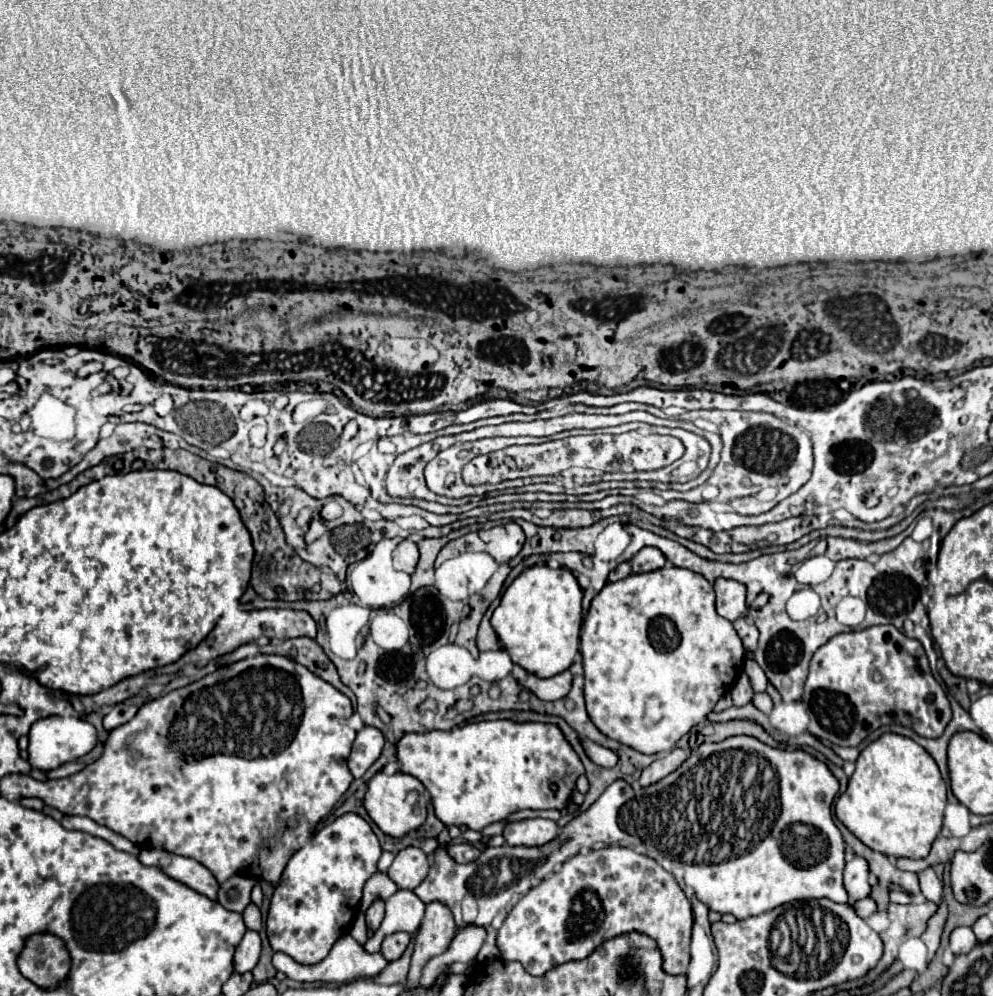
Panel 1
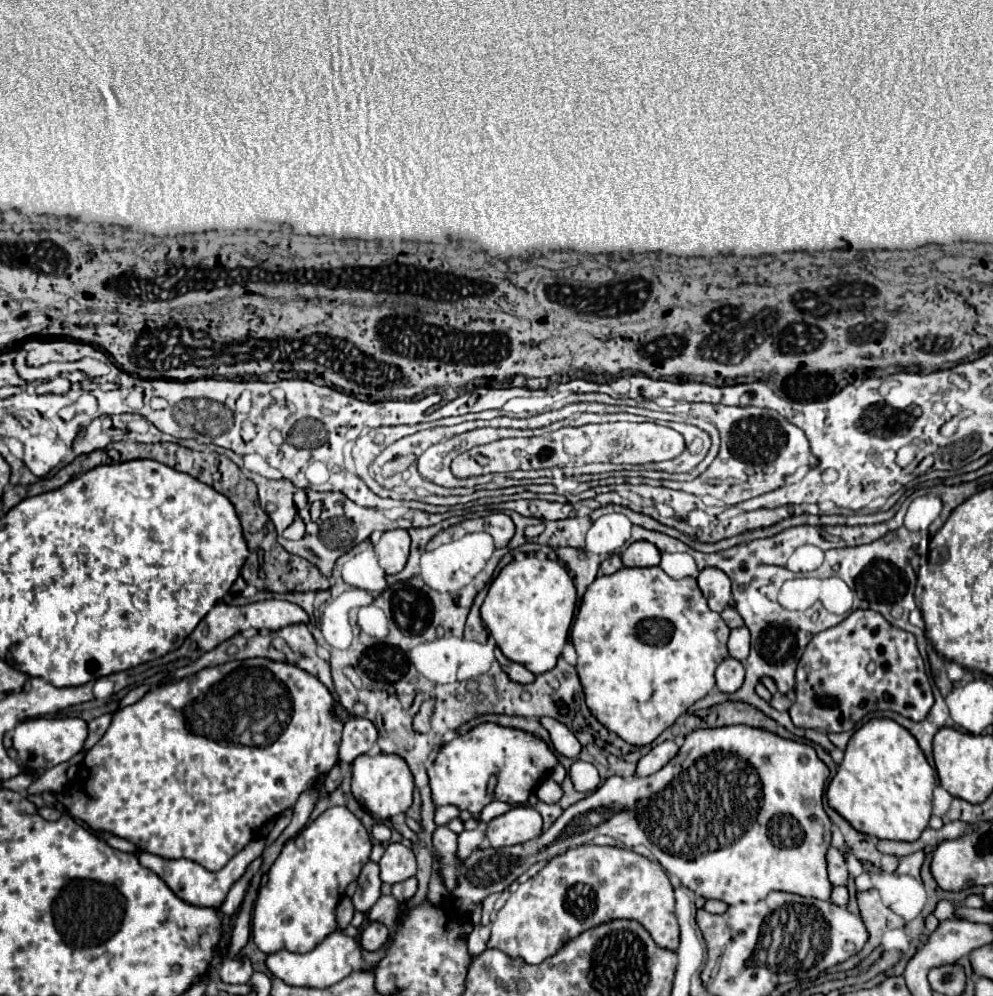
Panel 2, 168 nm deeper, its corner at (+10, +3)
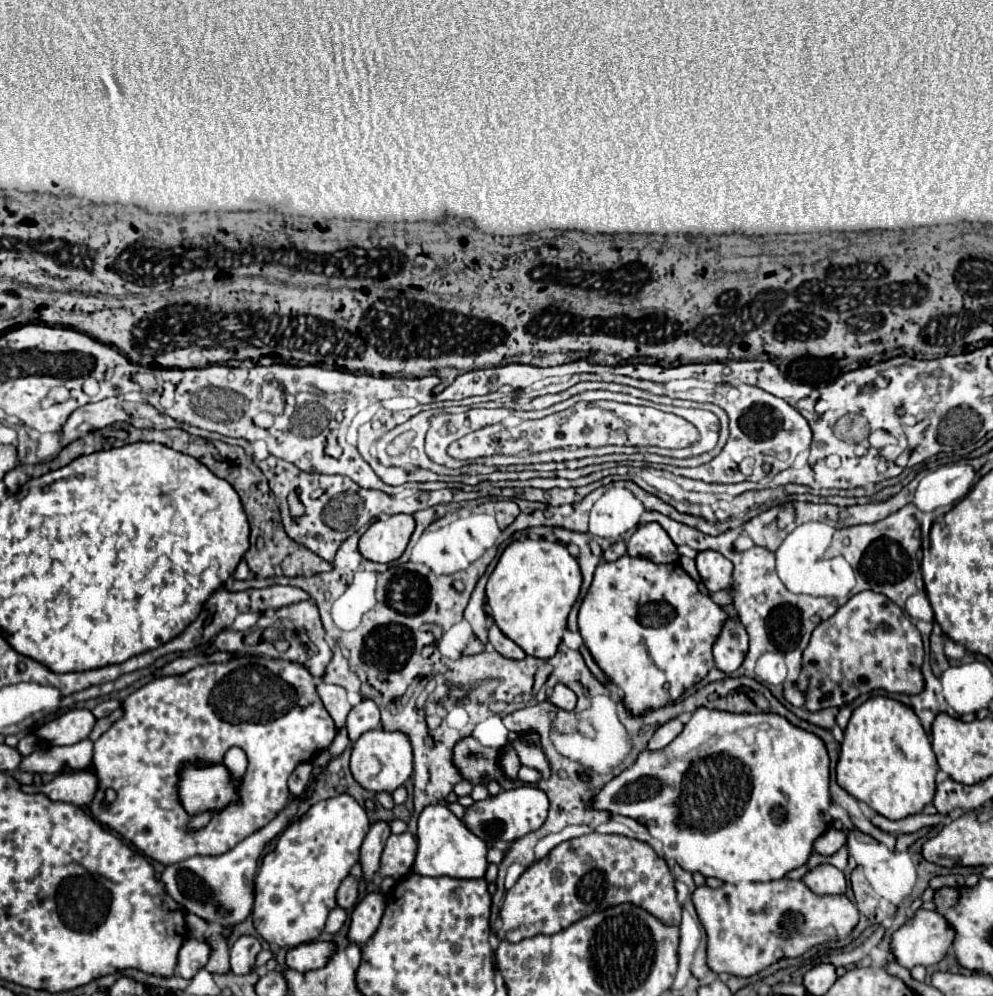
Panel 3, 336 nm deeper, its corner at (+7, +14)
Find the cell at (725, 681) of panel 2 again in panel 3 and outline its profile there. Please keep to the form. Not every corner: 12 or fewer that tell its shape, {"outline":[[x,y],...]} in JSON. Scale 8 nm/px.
{"outline":[[728,618],[714,644],[716,668],[726,674],[742,666],[748,634]]}

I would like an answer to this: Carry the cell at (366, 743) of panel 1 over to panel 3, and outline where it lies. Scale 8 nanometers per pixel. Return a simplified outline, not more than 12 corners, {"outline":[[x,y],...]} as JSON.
{"outline":[[372,700],[354,706],[346,720],[354,744],[364,732],[380,730],[380,710]]}

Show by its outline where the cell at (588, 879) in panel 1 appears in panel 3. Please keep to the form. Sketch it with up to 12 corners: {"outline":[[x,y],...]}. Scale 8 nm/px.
{"outline":[[562,842],[506,892],[498,938],[556,934],[622,902],[680,926],[646,842]]}

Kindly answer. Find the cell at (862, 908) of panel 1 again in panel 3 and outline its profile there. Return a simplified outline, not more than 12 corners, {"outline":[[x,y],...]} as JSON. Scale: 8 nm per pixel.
{"outline":[[830,864],[808,870],[816,894],[844,894],[844,874]]}

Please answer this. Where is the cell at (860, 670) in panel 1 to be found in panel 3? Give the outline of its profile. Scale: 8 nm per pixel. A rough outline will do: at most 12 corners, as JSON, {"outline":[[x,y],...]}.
{"outline":[[864,590],[812,632],[806,708],[924,690],[908,614]]}

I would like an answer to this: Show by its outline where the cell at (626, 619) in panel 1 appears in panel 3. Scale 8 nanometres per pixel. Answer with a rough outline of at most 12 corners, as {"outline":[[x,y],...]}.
{"outline":[[602,560],[578,612],[636,718],[714,668],[728,614],[680,564]]}

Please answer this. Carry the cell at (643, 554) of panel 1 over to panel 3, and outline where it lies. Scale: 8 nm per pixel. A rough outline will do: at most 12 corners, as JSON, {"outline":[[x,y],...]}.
{"outline":[[656,522],[628,540],[628,556],[678,562],[676,544]]}

